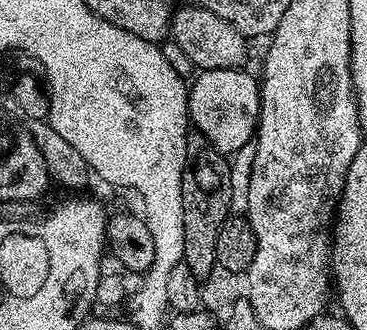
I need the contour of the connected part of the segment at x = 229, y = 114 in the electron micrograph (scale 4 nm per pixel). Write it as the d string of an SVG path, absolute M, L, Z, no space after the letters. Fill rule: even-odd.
M243 68L203 70L186 93L186 113L191 124L192 121L196 124L211 148L225 155L235 155L243 145L249 144L260 124L260 81L244 72Z

